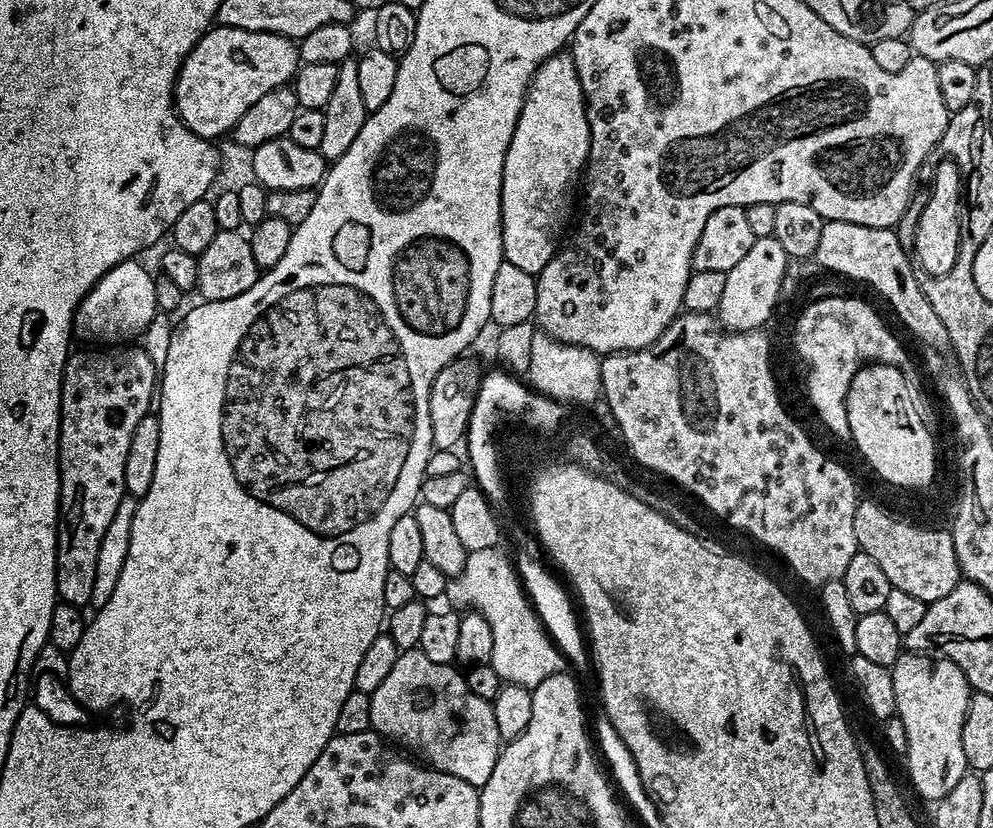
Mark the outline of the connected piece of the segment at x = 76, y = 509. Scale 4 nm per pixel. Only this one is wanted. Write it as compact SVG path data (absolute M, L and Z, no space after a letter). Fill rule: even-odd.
M96 346L93 349L93 352L73 351L69 355L60 387L60 523L56 526L56 594L63 603L77 606L92 603L98 550L126 494L126 454L130 454L130 438L134 438L138 422L149 415L151 400L158 388L158 369L142 346Z

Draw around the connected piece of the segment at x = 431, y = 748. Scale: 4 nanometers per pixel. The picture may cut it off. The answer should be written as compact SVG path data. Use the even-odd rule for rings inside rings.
M419 648L401 651L382 686L370 694L371 731L379 732L385 741L401 749L409 748L404 750L419 758L427 767L454 774L454 778L462 778L462 782L470 782L470 786L481 789L490 778L494 762L500 756L502 741L498 734L498 722L494 722L491 703L478 698L478 694L470 694L470 686L466 686L463 675L455 670L452 664L430 662L430 658L426 658L426 654L422 654Z

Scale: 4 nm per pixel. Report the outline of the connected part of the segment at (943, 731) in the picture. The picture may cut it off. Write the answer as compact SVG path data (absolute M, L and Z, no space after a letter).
M905 651L892 665L896 716L906 730L908 776L920 796L929 802L942 799L969 771L962 750L962 726L970 689L966 674L945 656Z

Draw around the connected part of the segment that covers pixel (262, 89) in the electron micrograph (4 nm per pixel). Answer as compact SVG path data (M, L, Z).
M213 26L184 60L176 79L174 107L180 121L203 140L224 138L232 127L270 90L285 87L300 67L297 41L282 34Z

